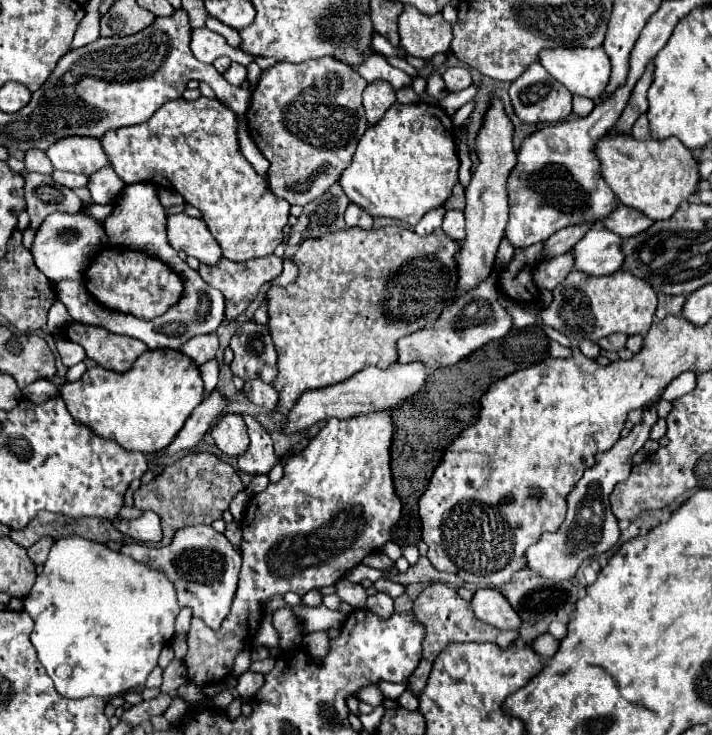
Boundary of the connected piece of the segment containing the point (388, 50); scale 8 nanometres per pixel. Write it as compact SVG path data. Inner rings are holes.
M374 33L372 37L371 48L376 52L382 53L386 57L396 56L403 58L406 56L406 53L402 48L395 48L394 46L391 46L387 38L378 33Z

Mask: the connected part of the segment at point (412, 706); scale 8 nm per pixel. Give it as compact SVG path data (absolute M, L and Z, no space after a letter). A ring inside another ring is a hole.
M405 690L405 692L397 699L398 704L401 708L415 711L418 709L419 701L415 696L413 696L412 692L409 690Z

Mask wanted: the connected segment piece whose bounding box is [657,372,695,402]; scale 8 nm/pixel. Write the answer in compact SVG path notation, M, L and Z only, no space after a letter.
M687 372L687 374L679 374L679 378L675 378L667 390L663 390L663 394L659 396L657 402L661 400L667 400L667 402L673 402L675 398L687 394L691 388L695 388L695 374L693 372Z

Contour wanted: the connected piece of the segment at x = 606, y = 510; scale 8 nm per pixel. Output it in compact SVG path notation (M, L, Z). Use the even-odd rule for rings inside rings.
M651 402L643 408L641 422L635 424L629 432L627 438L621 438L611 450L597 454L595 456L595 466L587 468L583 478L577 482L575 490L567 498L567 518L563 520L561 528L555 534L543 534L541 540L527 550L527 568L539 572L545 578L551 578L555 582L569 580L575 576L579 564L595 554L607 552L611 546L617 544L619 540L619 522L615 514L611 512L609 506L609 494L615 488L617 482L623 482L629 478L631 466L633 466L633 454L645 444L649 438L649 432L653 424L657 422L657 412L655 412L657 402Z

